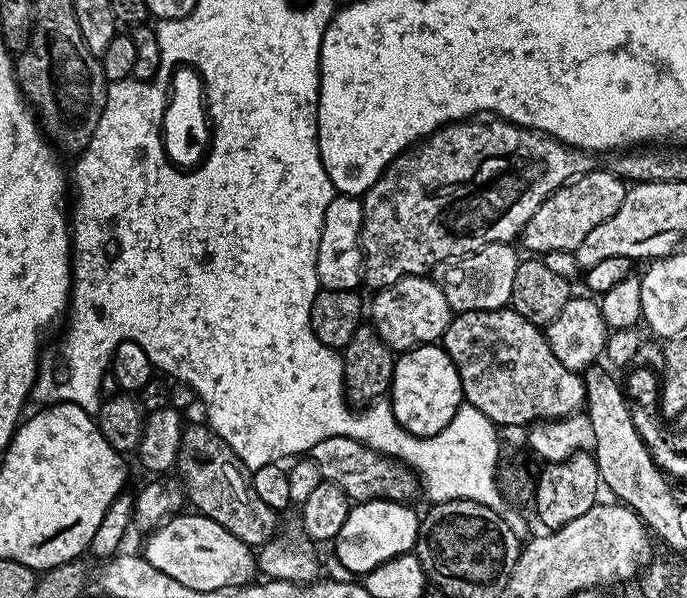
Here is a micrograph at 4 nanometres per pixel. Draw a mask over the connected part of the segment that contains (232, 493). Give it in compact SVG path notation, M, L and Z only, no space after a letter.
M207 423L188 424L182 434L182 442L178 446L175 475L184 485L186 500L192 504L197 513L230 530L234 538L242 538L249 546L261 546L268 543L277 535L277 509L266 506L258 494L250 487L246 469L239 458L230 450L228 443Z

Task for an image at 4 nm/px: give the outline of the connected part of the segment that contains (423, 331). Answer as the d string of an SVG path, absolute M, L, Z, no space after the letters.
M427 275L403 276L388 288L381 288L370 300L370 324L376 335L393 353L406 352L420 344L435 344L441 339L446 326L454 315L452 307L446 302L439 283Z

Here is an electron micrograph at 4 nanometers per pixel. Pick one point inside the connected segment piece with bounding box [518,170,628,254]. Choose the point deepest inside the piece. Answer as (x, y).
(561, 224)

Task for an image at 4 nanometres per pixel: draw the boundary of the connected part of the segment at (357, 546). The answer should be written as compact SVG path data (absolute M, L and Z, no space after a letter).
M365 500L349 507L346 526L338 530L334 547L340 564L348 572L363 574L395 556L411 553L420 536L421 517L399 500Z

